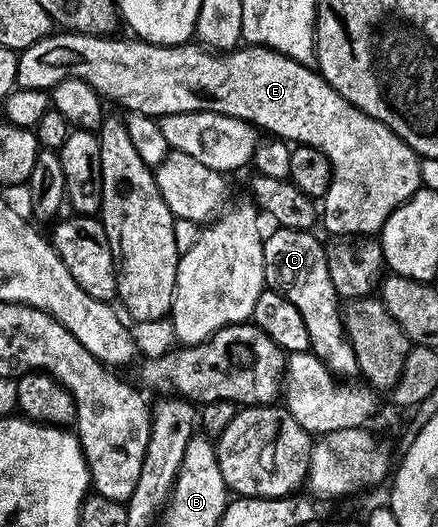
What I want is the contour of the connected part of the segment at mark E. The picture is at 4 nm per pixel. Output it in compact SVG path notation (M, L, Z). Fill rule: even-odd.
M53 32L30 44L30 48L19 51L16 59L16 86L22 90L46 90L51 91L52 87L57 86L62 80L69 76L81 78L83 82L88 82L90 88L94 88L105 99L113 98L120 106L125 106L125 111L134 114L145 114L151 118L159 119L165 114L181 114L182 112L194 112L195 110L213 110L226 116L241 118L244 122L250 122L261 131L269 130L269 135L283 140L289 144L299 144L301 146L313 146L318 152L322 152L329 166L332 167L332 179L328 185L328 191L324 193L322 199L322 226L329 230L332 236L376 236L380 229L386 224L390 212L394 212L407 198L415 196L417 190L421 189L422 179L420 177L420 163L422 161L419 154L415 154L412 149L403 142L386 124L366 116L354 104L347 102L338 91L329 84L313 67L304 66L296 62L293 58L288 58L280 54L277 50L271 50L265 46L254 46L251 44L241 45L239 48L227 52L217 52L203 45L185 44L183 46L159 46L153 42L143 41L135 36L120 38L121 36L101 36L98 34L78 34L75 32Z

